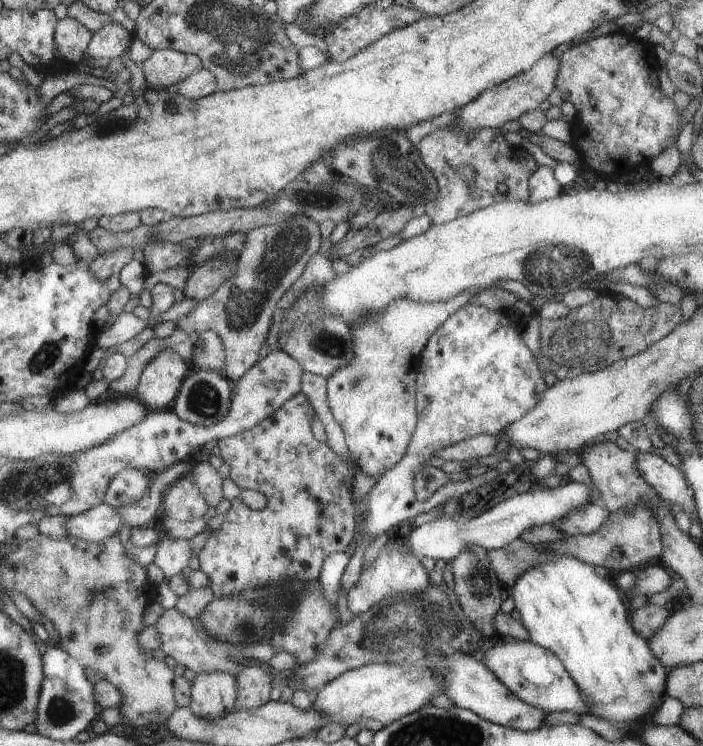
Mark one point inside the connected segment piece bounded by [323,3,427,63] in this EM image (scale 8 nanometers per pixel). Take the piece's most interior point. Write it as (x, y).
(353, 33)

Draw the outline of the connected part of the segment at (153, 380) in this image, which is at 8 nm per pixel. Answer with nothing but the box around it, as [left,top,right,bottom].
[134,349,187,410]

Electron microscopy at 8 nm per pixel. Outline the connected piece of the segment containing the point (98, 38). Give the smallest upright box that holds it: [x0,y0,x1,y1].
[84,21,131,58]

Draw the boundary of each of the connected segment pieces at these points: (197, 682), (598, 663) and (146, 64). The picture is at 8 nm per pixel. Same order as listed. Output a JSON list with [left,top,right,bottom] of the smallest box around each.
[[188,673,235,721],[507,555,666,727],[141,49,201,89]]

